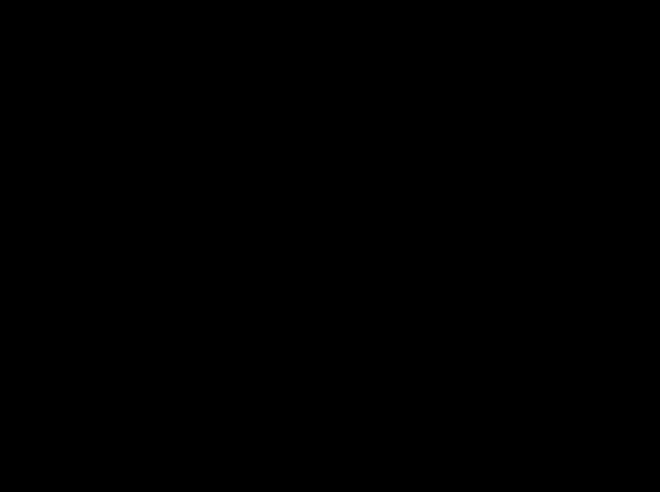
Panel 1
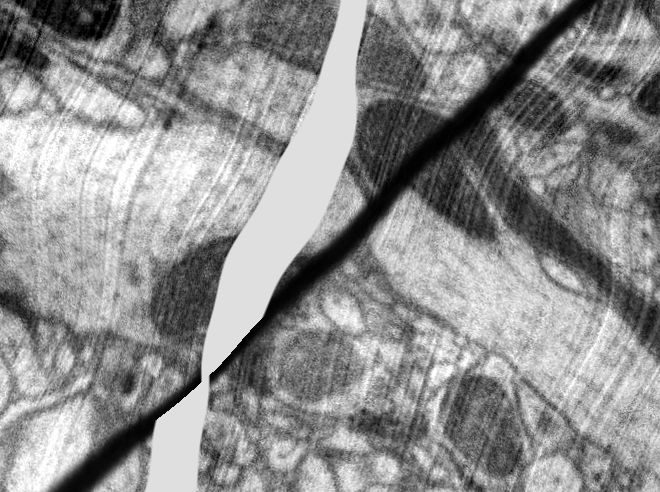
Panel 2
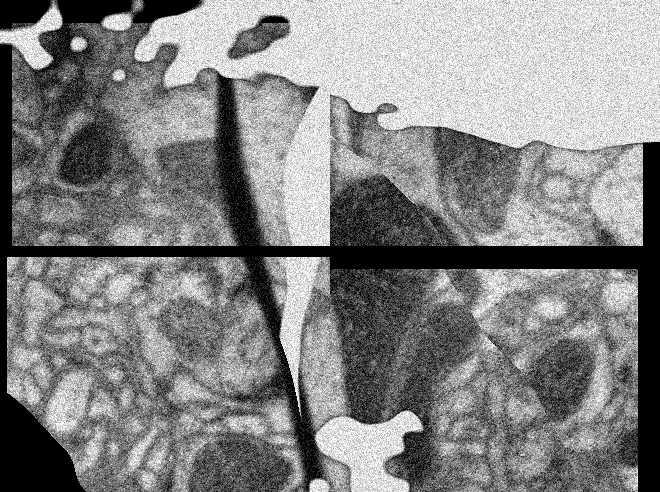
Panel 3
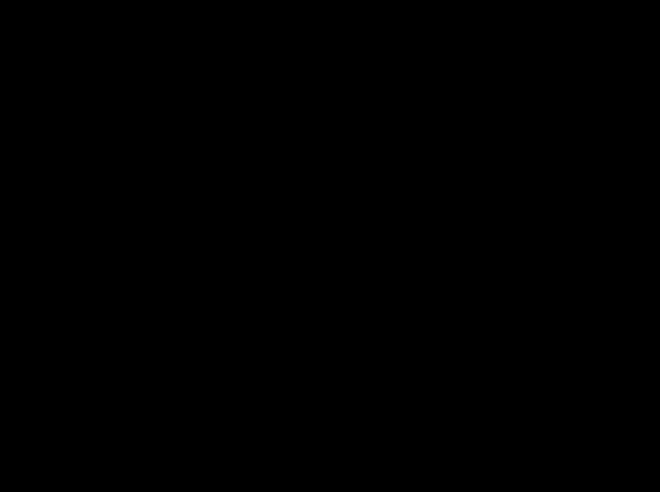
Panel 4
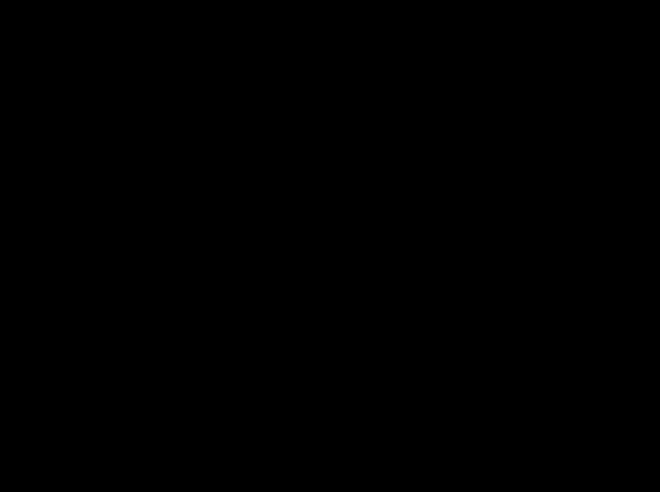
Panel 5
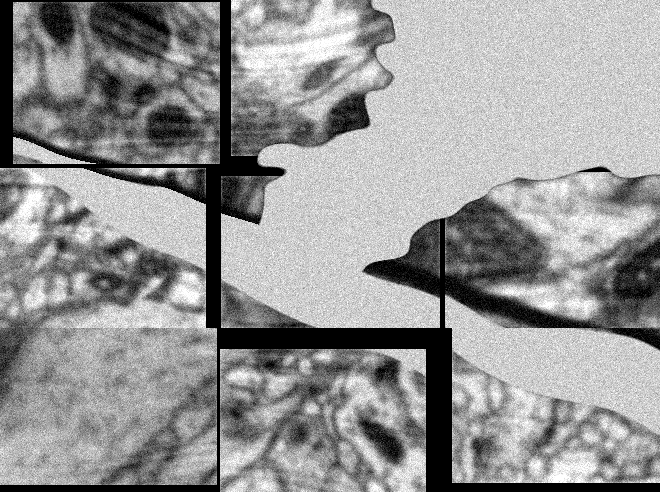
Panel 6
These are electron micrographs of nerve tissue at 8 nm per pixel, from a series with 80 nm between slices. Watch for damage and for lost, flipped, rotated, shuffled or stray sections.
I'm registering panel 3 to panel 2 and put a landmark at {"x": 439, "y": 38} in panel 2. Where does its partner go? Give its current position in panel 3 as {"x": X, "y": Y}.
{"x": 546, "y": 203}

